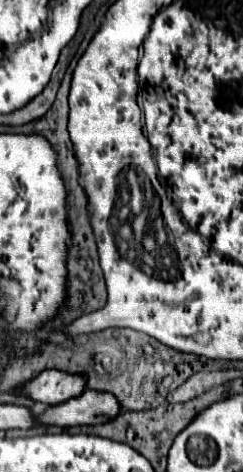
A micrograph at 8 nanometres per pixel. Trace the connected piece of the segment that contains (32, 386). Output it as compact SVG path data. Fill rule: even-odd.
M45 370L41 372L41 376L33 378L23 388L19 388L17 394L29 396L41 404L51 406L57 402L65 402L73 396L79 396L83 388L85 388L83 376L71 376L59 370Z

